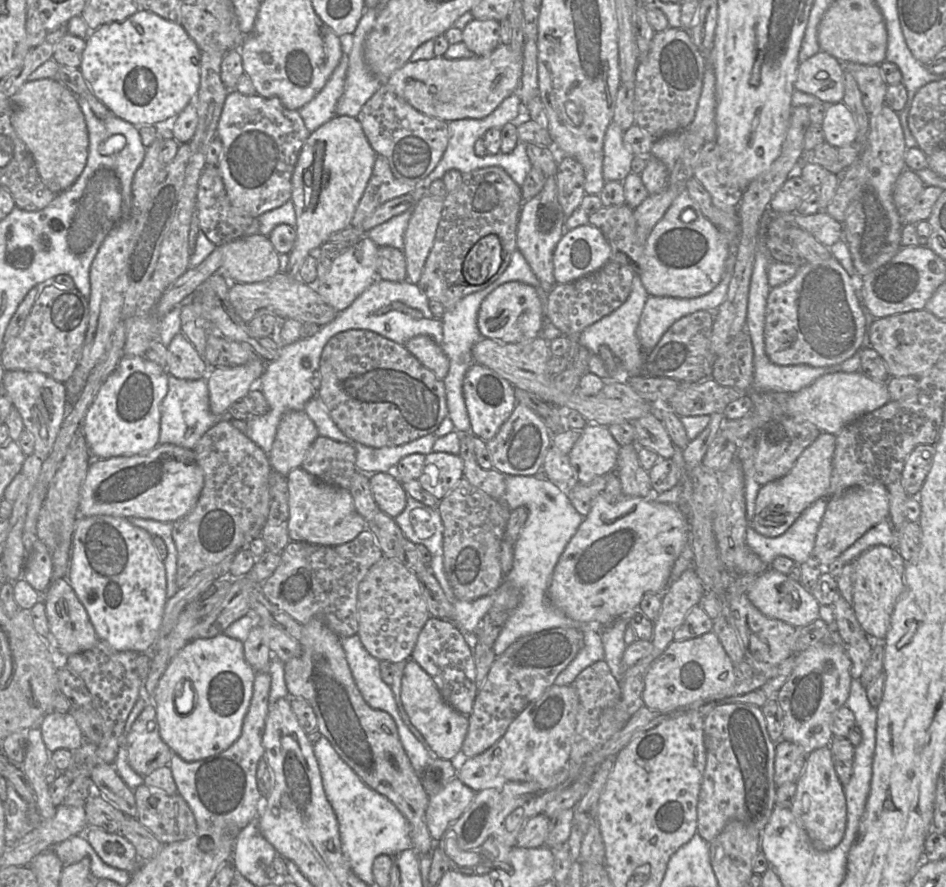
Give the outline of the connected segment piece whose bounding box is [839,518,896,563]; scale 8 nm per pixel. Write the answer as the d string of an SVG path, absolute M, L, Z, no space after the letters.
M884 519L870 528L862 537L842 552L839 559L844 563L853 562L861 553L877 545L888 547L895 546L896 533L891 526L890 520Z

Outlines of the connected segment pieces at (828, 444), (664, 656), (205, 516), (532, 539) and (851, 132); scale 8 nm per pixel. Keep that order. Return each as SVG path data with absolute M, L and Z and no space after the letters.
M822 432L803 450L788 474L761 486L756 498L754 516L749 523L755 531L766 537L780 536L812 503L820 498L829 498L835 445L836 435Z
M711 631L697 638L672 641L649 667L642 699L651 710L675 711L703 700L723 700L738 683L734 664L717 635Z
M228 419L220 421L214 427L209 429L198 441L197 445L193 449L193 452L195 454L198 465L203 471L204 485L199 498L192 510L184 517L173 522L172 538L177 549L176 584L178 588L182 588L188 582L188 580L198 571L220 563L227 556L234 555L238 550L247 546L253 539L255 539L254 537L257 537L259 535L261 537L261 531L268 519L271 504L270 488L271 473L273 469L270 465L268 454L266 454L259 446L251 441L245 434L235 428Z
M505 475L505 482L505 495L498 501L503 502L511 511L521 506L526 507L528 517L514 544L513 567L505 576L505 582L520 591L521 600L499 633L493 646L494 654L501 656L515 641L530 634L557 627L576 628L584 635L583 646L554 681L558 686L571 685L581 671L605 657L599 626L569 618L552 604L548 596L555 566L584 517L572 505L565 487L549 479Z
M843 101L830 105L822 123L825 142L839 148L856 141L858 127Z

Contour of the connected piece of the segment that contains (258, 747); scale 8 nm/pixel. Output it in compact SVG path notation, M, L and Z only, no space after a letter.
M261 671L257 672L254 678L254 683L253 683L253 694L251 698L251 702L248 708L248 711L244 717L243 720L243 725L242 725L242 730L239 738L226 750L222 751L219 754L216 754L210 758L206 758L203 760L198 760L198 761L193 761L193 762L187 762L183 760L180 756L177 754L173 753L169 767L172 771L172 775L174 778L174 781L177 786L177 793L185 799L185 801L188 803L189 807L191 808L195 820L196 820L196 835L201 837L204 835L209 836L211 839L214 839L214 837L221 837L221 838L233 838L236 839L239 832L246 827L255 817L258 816L258 803L261 798L266 798L261 795L261 793L258 790L257 783L256 783L256 772L257 772L257 766L259 760L264 756L264 747L262 743L262 738L264 734L264 729L265 729L265 722L266 722L266 717L268 714L268 709L269 709L269 691L270 691L270 686L271 686L271 676L267 671Z

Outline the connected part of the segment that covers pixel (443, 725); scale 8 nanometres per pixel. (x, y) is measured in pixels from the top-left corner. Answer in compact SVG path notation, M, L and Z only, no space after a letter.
M413 659L407 660L402 677L401 701L411 723L421 733L437 758L452 760L462 748L469 721L441 696L431 676Z

